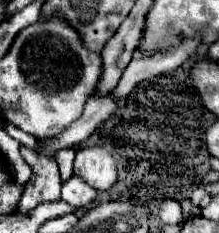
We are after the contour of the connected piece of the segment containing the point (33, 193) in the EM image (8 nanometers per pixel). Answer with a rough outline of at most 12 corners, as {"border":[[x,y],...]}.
{"border":[[20,146],[32,168],[20,210],[28,212],[42,200],[60,198],[56,158]]}

